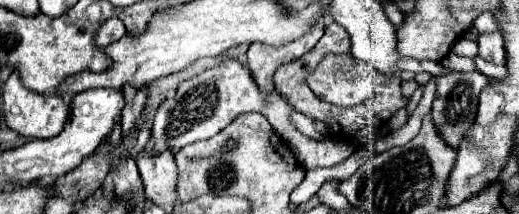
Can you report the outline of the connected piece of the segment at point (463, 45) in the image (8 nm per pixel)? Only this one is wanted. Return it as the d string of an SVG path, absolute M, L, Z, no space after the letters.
M458 38L452 46L452 52L458 54L458 56L468 56L468 58L474 58L478 54L478 46L474 44L474 40L468 40L468 38Z

